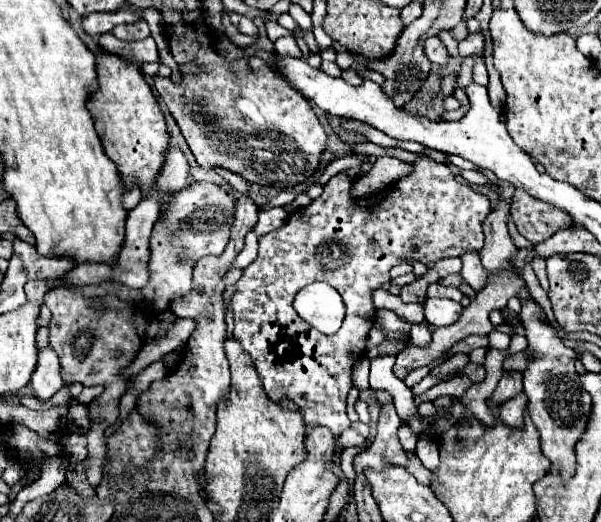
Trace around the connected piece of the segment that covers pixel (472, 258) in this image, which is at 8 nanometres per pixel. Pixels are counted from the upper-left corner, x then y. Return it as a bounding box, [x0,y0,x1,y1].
[461,252,489,292]

